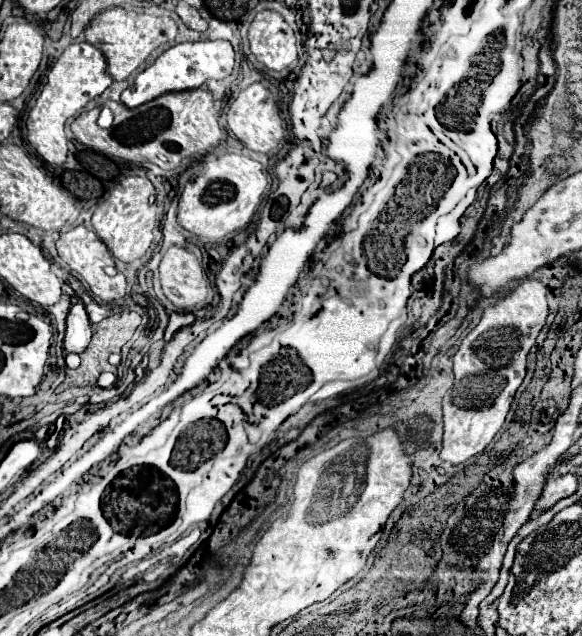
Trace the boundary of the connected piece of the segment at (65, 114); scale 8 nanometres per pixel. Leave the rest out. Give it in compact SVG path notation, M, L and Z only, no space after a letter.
M86 41L72 43L70 47L66 47L64 53L58 57L58 61L52 65L52 69L48 71L48 81L42 87L36 105L30 109L26 121L28 129L26 141L44 162L50 165L62 165L66 161L70 147L70 139L64 133L66 119L82 111L86 103L102 95L112 85L112 77L108 75L106 69L108 65L104 61L104 55Z

